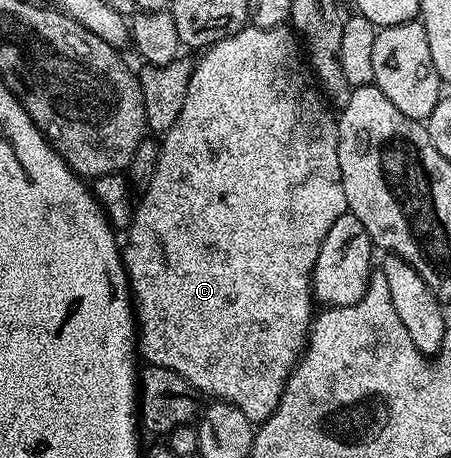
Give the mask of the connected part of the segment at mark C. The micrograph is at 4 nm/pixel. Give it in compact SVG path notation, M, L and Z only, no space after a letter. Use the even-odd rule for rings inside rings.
M245 26L242 30L238 30L238 34L230 34L230 38L222 38L217 44L211 44L210 47L203 49L201 56L204 57L200 61L197 59L192 69L192 77L186 90L186 98L182 102L182 110L178 114L178 118L170 126L170 130L163 133L160 140L158 170L154 173L154 178L150 178L150 186L143 189L141 196L144 197L139 197L136 213L132 215L132 224L126 230L128 245L125 243L122 248L124 268L128 272L128 287L132 289L132 299L134 301L134 315L138 329L139 359L145 365L153 364L154 366L162 366L166 370L174 370L183 380L190 382L197 393L204 395L205 392L208 398L212 400L225 400L230 406L238 406L238 410L242 410L242 414L246 414L246 418L250 418L253 425L259 426L263 424L266 418L270 418L270 414L274 414L274 410L284 393L284 383L288 380L289 374L295 369L296 361L300 359L306 347L308 330L311 328L314 319L314 307L312 308L312 304L314 305L312 294L314 262L318 258L318 250L322 246L322 238L326 238L326 230L330 230L330 226L334 226L334 222L338 222L338 218L346 211L348 206L346 194L342 190L342 174L338 166L338 138L336 137L338 120L330 111L320 88L315 83L310 82L310 69L305 57L302 55L301 41L291 27L253 28Z

